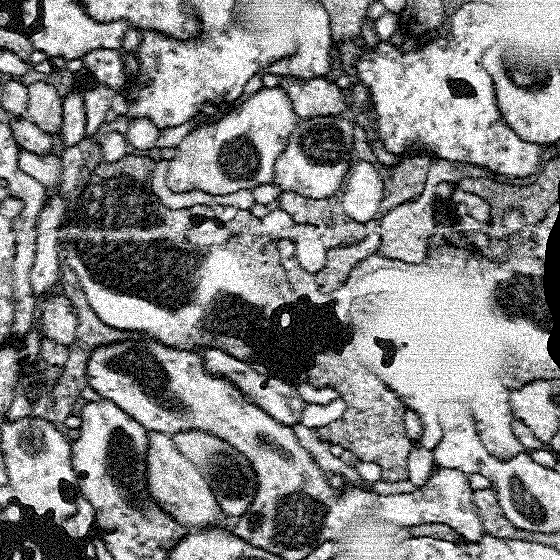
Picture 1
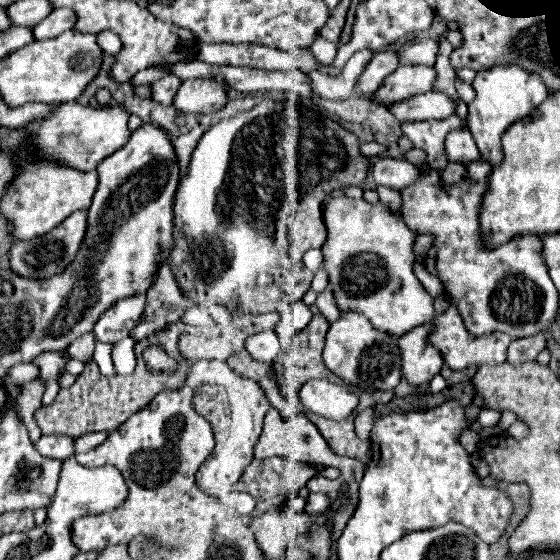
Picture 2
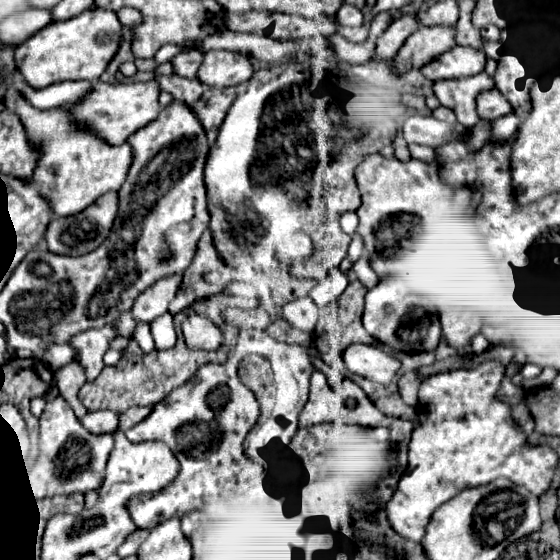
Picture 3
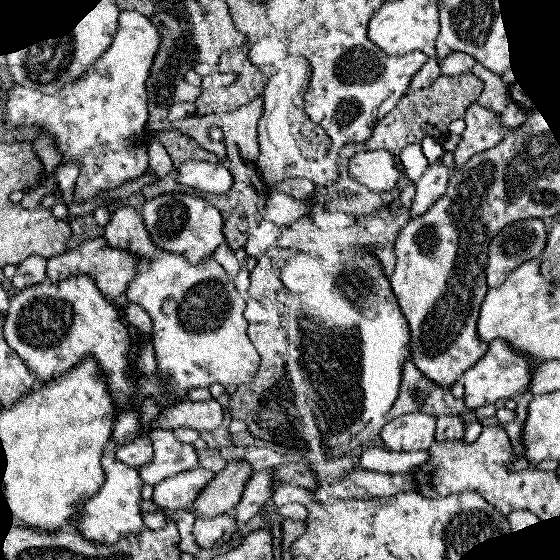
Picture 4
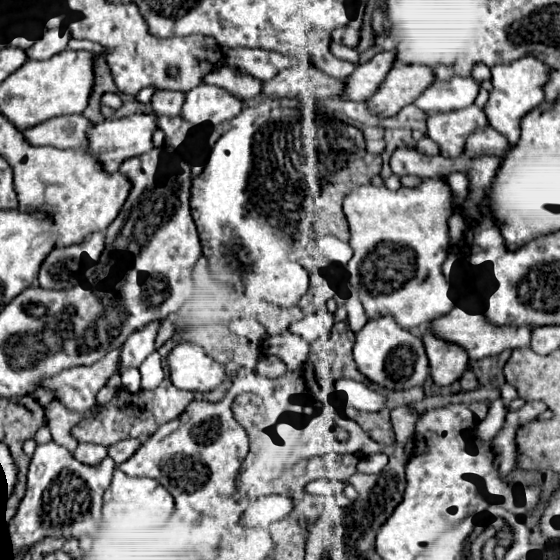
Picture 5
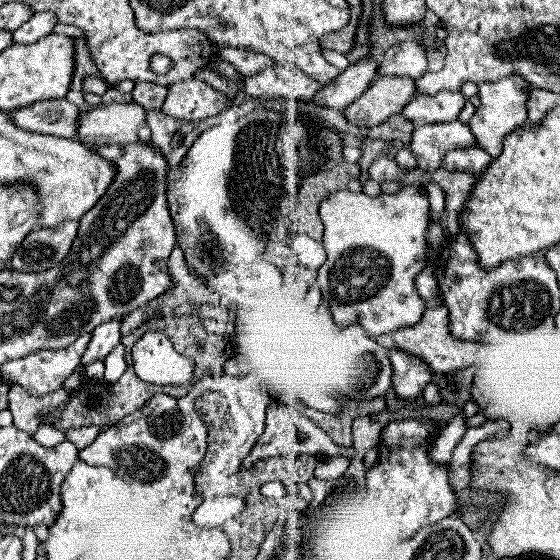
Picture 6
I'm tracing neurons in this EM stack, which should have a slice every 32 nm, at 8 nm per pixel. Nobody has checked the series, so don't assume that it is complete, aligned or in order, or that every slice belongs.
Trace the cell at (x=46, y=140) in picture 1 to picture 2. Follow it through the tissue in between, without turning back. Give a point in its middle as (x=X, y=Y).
(x=385, y=63)

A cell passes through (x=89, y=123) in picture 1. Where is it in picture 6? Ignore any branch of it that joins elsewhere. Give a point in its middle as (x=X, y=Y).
(x=430, y=142)

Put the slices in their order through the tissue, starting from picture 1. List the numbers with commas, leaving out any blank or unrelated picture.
1, 2, 3, 4, 5, 6

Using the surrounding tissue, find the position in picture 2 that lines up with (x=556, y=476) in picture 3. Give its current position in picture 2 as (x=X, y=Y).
(x=505, y=524)

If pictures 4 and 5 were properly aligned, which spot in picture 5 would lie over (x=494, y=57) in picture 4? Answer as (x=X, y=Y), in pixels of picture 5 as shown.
(x=54, y=455)

